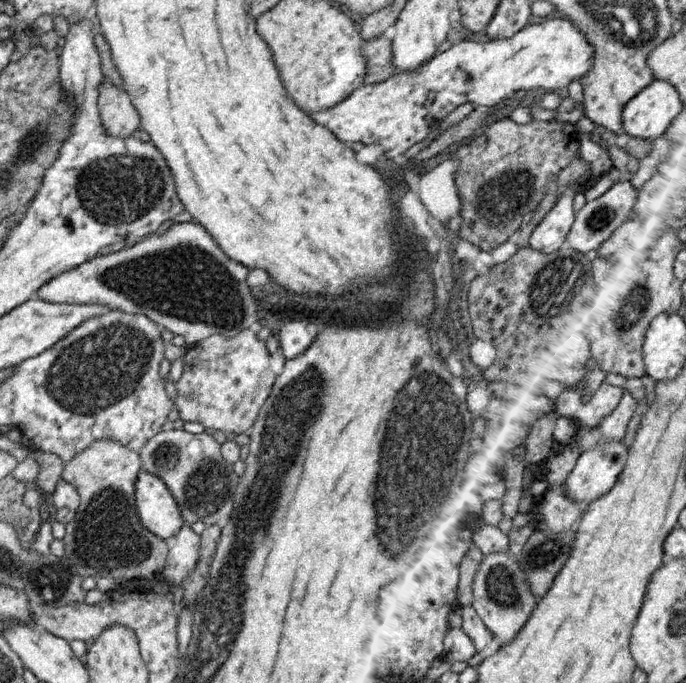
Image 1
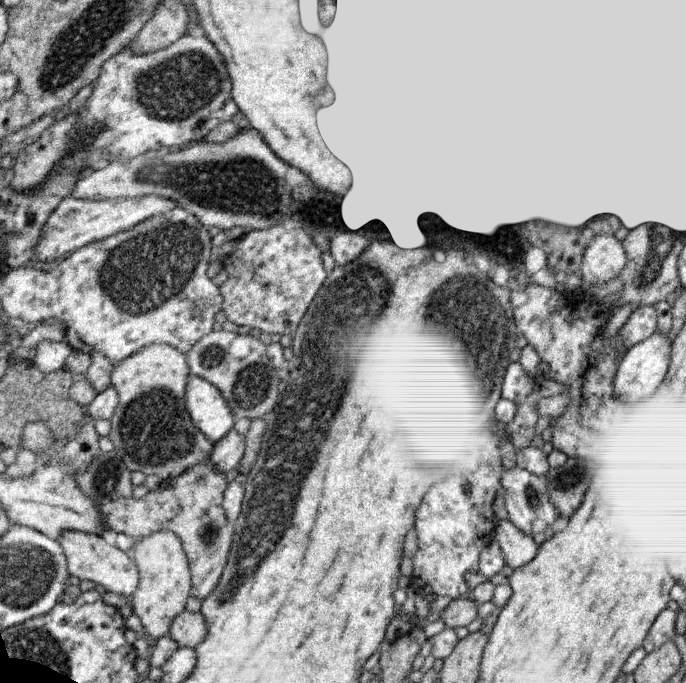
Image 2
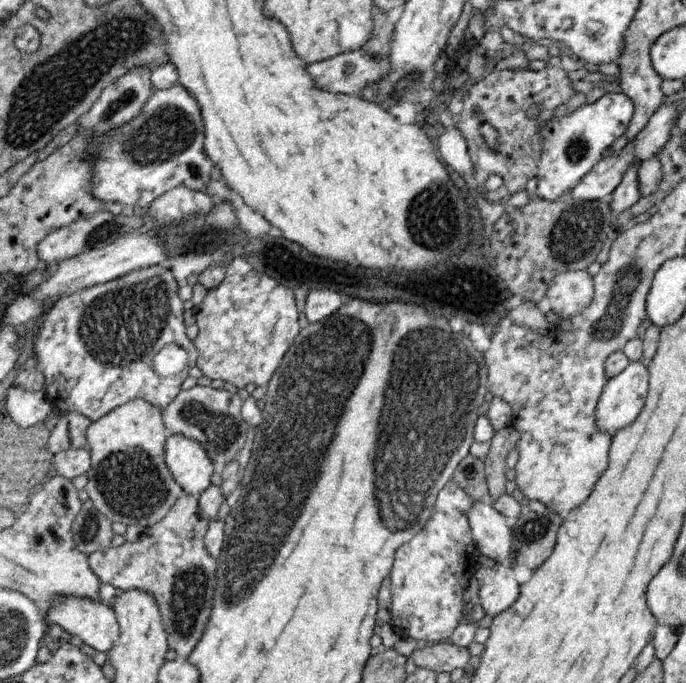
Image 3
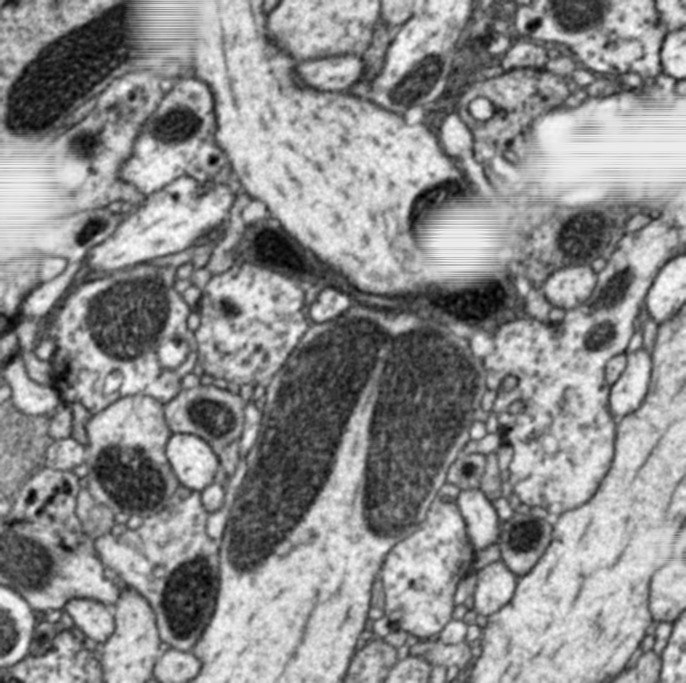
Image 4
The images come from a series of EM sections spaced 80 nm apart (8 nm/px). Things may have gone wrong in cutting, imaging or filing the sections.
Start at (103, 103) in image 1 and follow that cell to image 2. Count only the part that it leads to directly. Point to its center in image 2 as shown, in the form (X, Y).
(168, 23)

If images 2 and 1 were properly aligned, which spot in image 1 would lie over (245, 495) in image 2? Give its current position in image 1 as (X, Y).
(200, 597)

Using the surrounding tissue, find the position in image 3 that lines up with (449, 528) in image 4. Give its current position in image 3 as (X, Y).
(452, 529)

